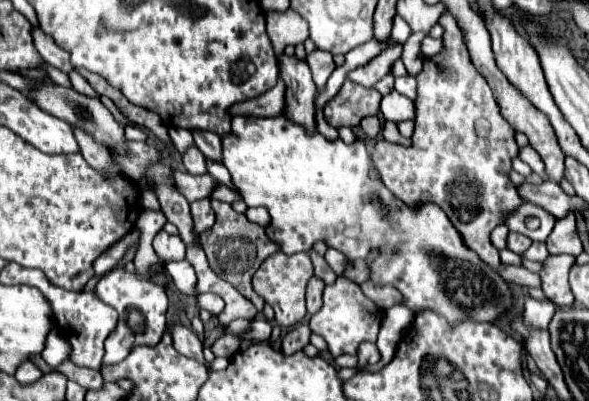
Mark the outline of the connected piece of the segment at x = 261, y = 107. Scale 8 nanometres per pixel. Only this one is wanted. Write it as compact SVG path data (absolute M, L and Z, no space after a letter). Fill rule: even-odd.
M279 78L275 88L267 90L263 96L255 100L247 100L243 104L231 106L231 114L251 114L251 116L279 116L285 108L285 84Z

